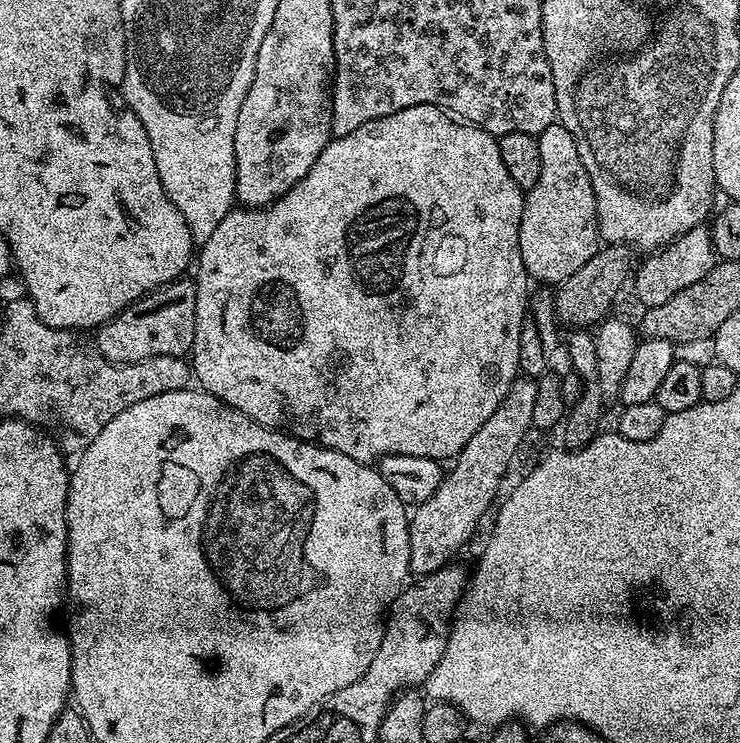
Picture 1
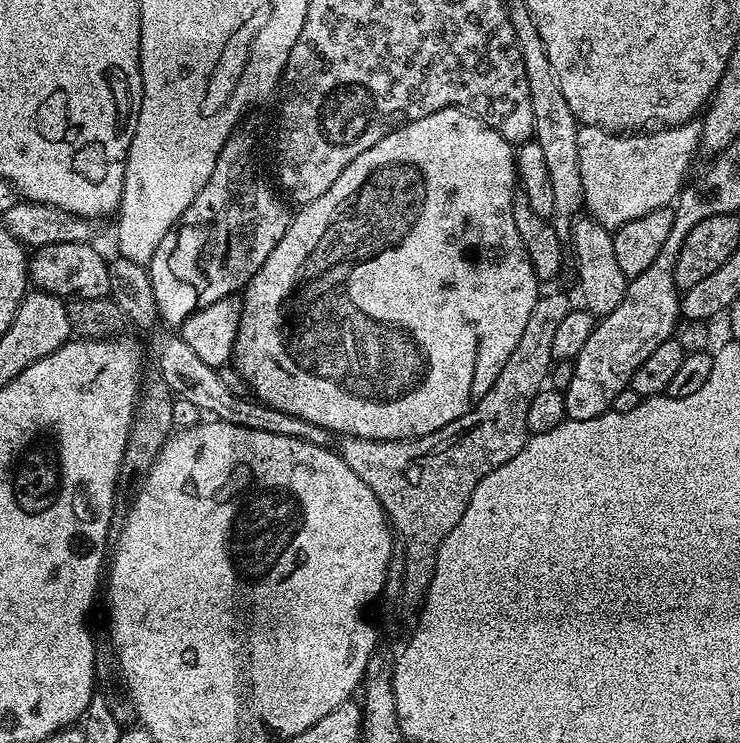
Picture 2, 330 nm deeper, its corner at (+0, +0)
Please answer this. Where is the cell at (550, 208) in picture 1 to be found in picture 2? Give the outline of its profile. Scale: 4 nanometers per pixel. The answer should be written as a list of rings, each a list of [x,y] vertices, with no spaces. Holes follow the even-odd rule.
[[[696,122],[627,134],[610,132],[596,124],[581,126],[578,166],[582,166],[583,205],[587,213],[602,227],[615,230],[626,222],[634,222],[634,218],[642,218],[642,214],[650,214],[650,210],[669,207],[685,187],[692,159],[701,148],[700,124]]]

